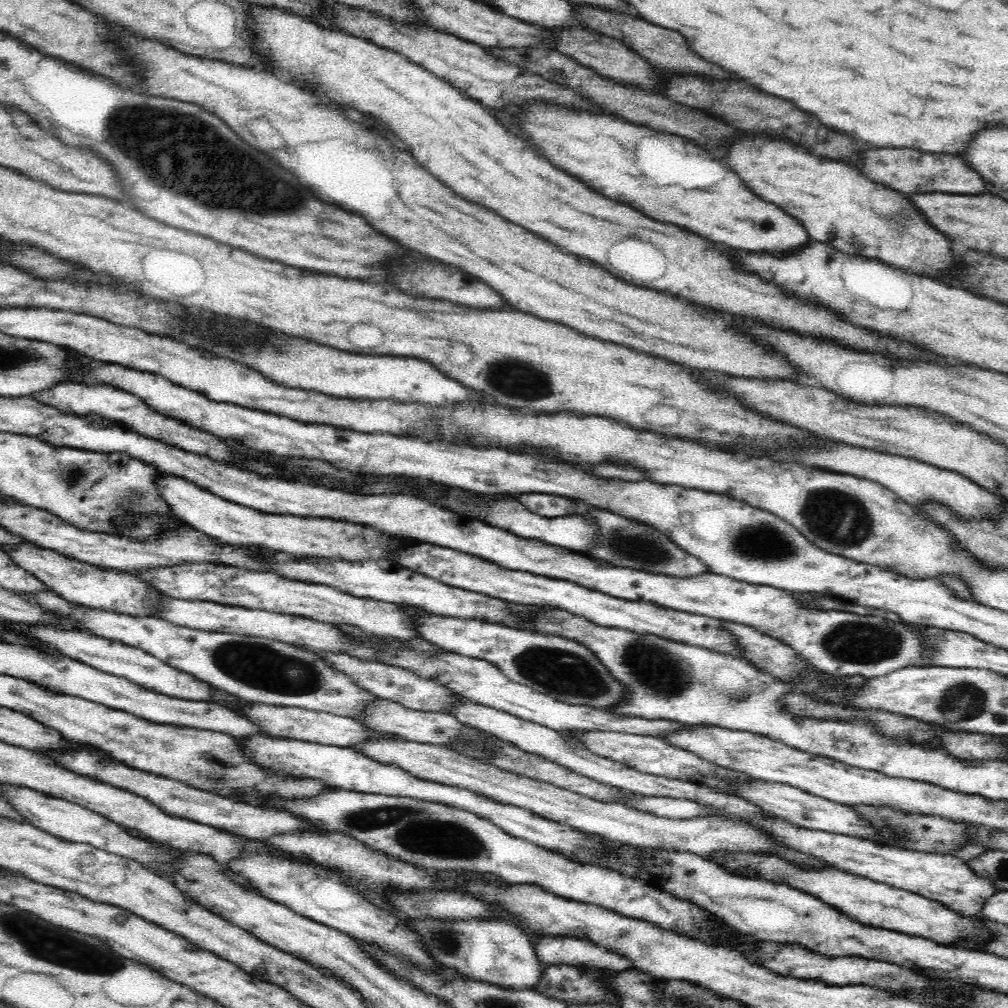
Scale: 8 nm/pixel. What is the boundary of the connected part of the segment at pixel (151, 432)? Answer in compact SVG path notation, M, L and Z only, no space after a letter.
M68 381L56 382L50 388L42 388L40 392L32 392L30 396L36 399L38 403L48 407L54 407L58 411L70 413L76 416L96 415L98 418L110 420L110 422L120 423L134 433L138 433L146 438L162 441L172 447L176 447L184 452L192 453L194 455L208 457L216 463L234 465L246 471L256 473L264 478L278 478L279 480L286 480L287 482L294 482L295 484L310 484L310 480L304 480L303 470L296 470L296 472L289 472L283 466L279 466L277 461L272 457L267 460L265 456L258 456L258 458L250 458L249 456L242 456L233 452L233 448L227 444L222 438L218 438L209 432L202 429L194 428L186 423L182 423L178 419L166 417L154 409L151 409L138 396L131 395L129 392L124 392L116 387L110 387L103 384L74 383Z

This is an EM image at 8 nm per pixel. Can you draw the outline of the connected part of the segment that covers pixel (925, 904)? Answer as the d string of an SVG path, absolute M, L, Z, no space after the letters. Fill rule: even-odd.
M720 851L715 852L715 856L722 862L727 862L736 868L740 866L753 868L753 871L757 872L762 880L776 884L787 884L792 888L807 892L862 924L894 930L910 936L920 936L946 946L953 946L954 940L963 940L966 936L969 939L972 936L979 936L981 940L986 939L986 930L982 927L981 921L976 921L977 918L964 917L934 900L892 887L889 884L874 882L838 869L828 869L827 871L808 869L804 871L802 867L786 862L776 855Z

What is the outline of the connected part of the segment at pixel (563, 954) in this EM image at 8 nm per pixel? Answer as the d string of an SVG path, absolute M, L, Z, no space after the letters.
M544 936L535 946L535 953L544 965L594 965L610 973L632 969L630 960L624 956L598 947L586 939L564 936Z

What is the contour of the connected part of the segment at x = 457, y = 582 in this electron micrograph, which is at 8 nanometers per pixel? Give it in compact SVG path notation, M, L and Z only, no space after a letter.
M405 540L405 543L402 544L396 564L462 590L480 592L486 596L493 596L510 603L557 608L570 612L573 616L588 620L600 628L618 628L640 635L650 634L664 640L689 644L728 655L734 659L747 661L745 650L739 644L739 638L726 629L724 622L713 617L659 607L652 603L614 598L568 580L556 580L546 576L538 576L532 572L502 568L502 565L493 564L488 560L464 552L429 543L413 542L412 540Z

